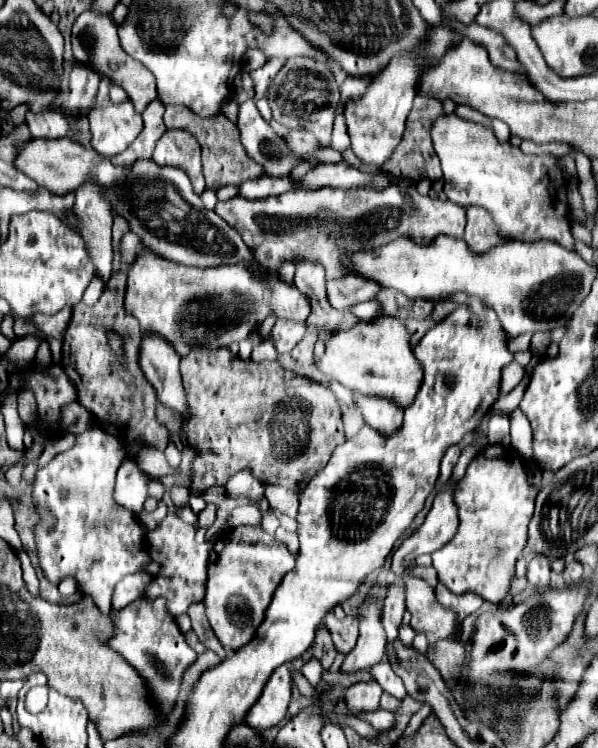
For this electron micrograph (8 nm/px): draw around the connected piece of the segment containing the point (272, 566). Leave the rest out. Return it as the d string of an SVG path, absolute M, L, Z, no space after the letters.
M240 525L238 529L224 535L232 545L212 549L208 561L204 607L210 625L226 651L236 651L238 647L242 647L242 643L250 641L250 635L254 635L254 627L262 623L262 615L266 613L270 595L274 595L278 583L296 565L296 557L288 551L286 545L252 543L248 539L248 533L252 533L250 527L260 525Z

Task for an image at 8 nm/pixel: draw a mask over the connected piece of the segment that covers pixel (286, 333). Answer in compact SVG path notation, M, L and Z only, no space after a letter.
M276 321L276 325L270 331L270 339L276 347L276 351L288 353L292 347L304 337L306 333L306 323L292 323L292 321Z

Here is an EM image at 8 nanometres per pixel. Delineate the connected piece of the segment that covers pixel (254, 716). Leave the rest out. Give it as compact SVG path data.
M280 665L266 681L258 701L250 707L244 721L250 727L256 727L258 731L278 725L284 719L290 703L290 689L292 689L290 669L288 665Z

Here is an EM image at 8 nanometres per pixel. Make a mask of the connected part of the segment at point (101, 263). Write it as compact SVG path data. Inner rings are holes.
M80 187L72 213L78 221L78 233L84 239L84 245L90 253L96 277L100 277L106 283L112 275L110 203L106 203L106 199L98 195L98 187Z

